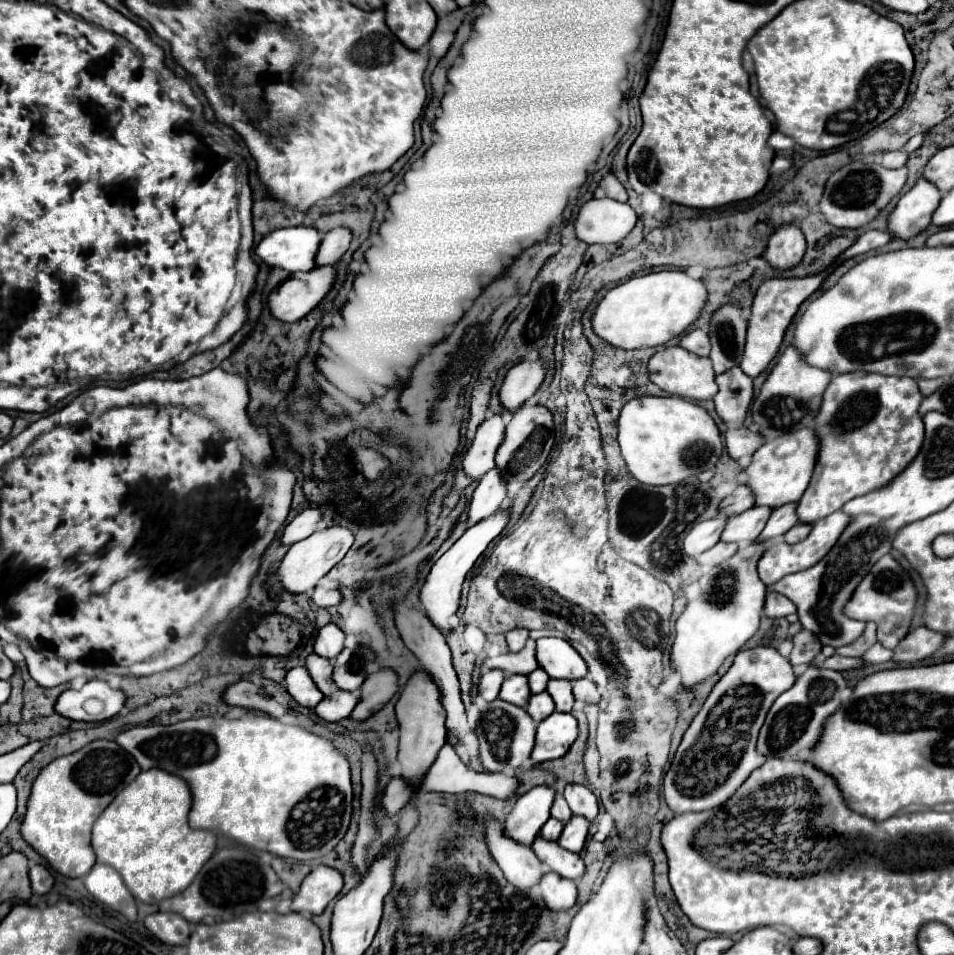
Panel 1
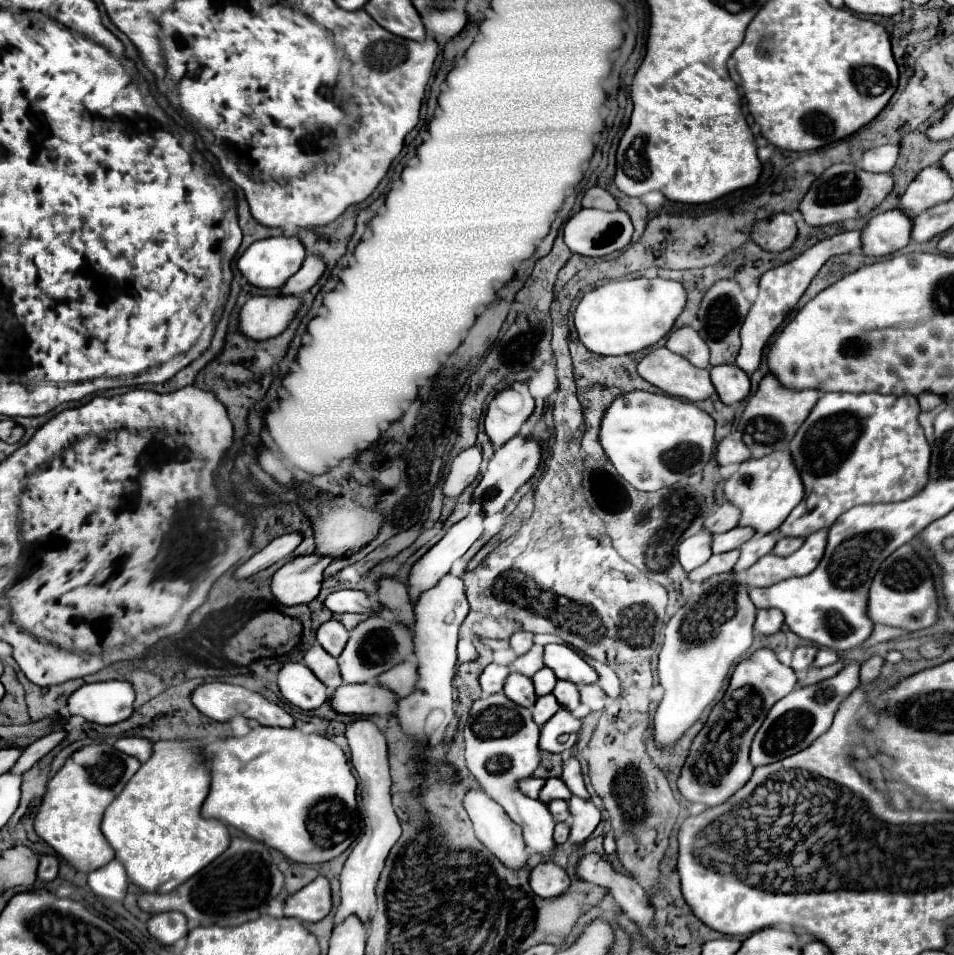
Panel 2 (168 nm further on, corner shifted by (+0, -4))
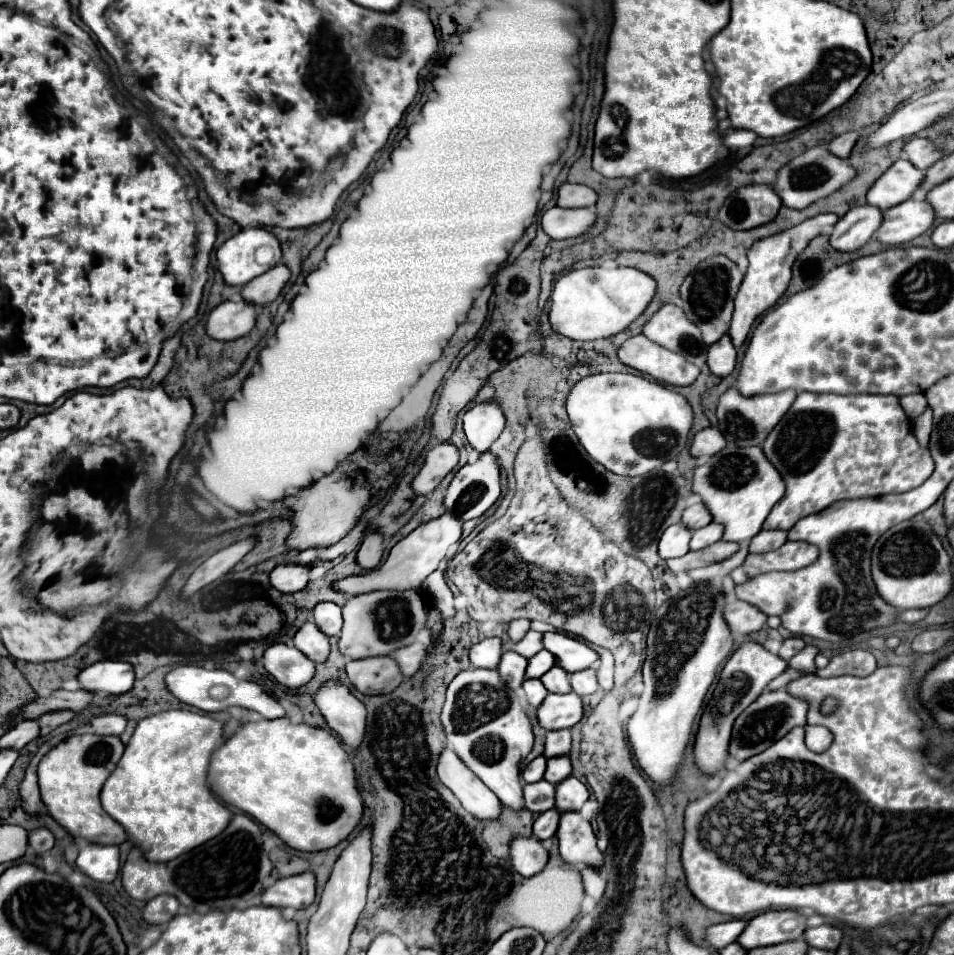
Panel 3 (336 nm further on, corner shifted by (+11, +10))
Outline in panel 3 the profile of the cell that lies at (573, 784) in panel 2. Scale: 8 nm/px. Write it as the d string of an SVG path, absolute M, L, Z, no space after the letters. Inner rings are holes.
M551 730L545 740L545 758L563 756L571 750L571 732L569 730Z

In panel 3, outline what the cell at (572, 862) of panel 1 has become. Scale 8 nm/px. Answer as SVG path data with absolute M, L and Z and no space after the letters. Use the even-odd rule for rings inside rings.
M467 668L451 680L441 710L441 724L447 734L447 744L483 780L501 804L513 810L525 808L519 766L533 748L531 720L517 694L505 686L495 668Z

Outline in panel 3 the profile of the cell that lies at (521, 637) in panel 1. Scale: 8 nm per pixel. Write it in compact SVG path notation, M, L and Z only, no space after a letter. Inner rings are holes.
M513 620L509 624L509 636L511 636L511 640L519 642L529 632L529 626L531 626L529 620Z

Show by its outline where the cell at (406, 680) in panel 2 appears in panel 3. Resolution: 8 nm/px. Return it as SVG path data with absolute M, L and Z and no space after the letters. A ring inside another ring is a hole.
M421 642L409 644L409 646L405 646L405 648L391 654L391 658L395 658L397 664L401 666L401 672L403 672L405 678L413 676L419 670L425 656L427 656L427 644L421 644Z

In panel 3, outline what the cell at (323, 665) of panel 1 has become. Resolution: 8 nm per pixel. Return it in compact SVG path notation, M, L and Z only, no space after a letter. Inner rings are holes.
M305 622L297 630L293 642L313 662L323 662L329 656L329 638L317 628L315 622Z

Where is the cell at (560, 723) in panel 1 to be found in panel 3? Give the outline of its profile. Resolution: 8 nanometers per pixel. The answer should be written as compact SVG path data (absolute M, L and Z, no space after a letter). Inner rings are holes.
M575 692L569 694L549 694L545 702L537 710L539 724L545 730L561 730L571 728L583 718L583 704L581 696Z

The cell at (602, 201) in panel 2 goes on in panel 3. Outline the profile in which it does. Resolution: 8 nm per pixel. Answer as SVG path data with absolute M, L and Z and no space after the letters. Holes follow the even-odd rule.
M565 182L557 190L557 206L561 208L589 208L597 200L597 192L583 184L569 184Z

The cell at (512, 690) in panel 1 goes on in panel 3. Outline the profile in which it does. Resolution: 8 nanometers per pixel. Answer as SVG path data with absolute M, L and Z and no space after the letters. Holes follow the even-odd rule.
M505 652L501 662L499 662L499 674L505 680L505 684L513 690L517 690L523 680L525 680L525 668L527 668L527 660L517 654L517 652Z

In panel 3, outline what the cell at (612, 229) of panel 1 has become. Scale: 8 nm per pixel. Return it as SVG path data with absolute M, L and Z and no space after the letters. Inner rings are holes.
M553 206L541 216L541 228L543 232L553 240L565 240L581 236L585 230L589 230L595 222L595 210L593 208L559 208Z

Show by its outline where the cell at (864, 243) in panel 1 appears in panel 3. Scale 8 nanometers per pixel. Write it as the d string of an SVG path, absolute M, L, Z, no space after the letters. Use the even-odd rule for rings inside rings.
M817 214L817 216L803 220L801 224L793 226L793 228L781 232L781 234L773 234L773 236L757 240L749 248L749 252L747 252L747 256L749 256L749 268L747 268L747 274L745 274L745 278L741 282L737 298L735 298L735 312L733 312L731 330L729 330L729 336L733 338L733 344L737 348L745 342L745 338L747 338L753 322L757 320L757 316L761 316L771 306L775 306L777 300L787 290L789 280L791 280L791 266L793 266L793 260L797 258L797 254L801 254L801 250L805 250L805 246L817 234L821 234L821 230L825 226L833 226L833 222L837 222L837 220L839 220L839 216L835 216L835 214Z

